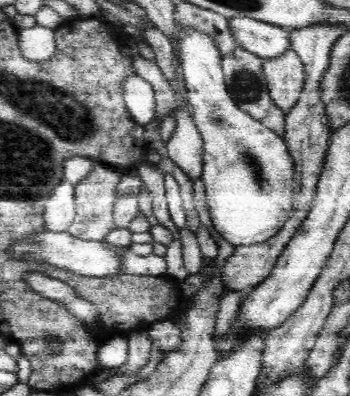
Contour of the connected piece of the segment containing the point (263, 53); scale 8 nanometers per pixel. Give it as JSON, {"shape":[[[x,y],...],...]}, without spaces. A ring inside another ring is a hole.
{"shape":[[[250,17],[229,19],[229,28],[239,47],[264,60],[278,57],[291,47],[290,30],[264,21],[257,21]]]}

